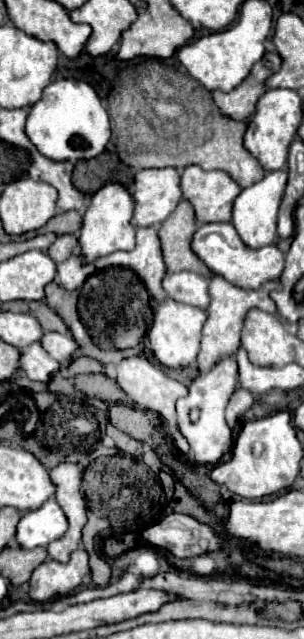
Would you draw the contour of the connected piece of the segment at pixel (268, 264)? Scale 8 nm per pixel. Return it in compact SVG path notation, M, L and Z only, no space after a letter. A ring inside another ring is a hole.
M225 222L199 226L193 234L191 248L213 274L223 276L227 282L231 282L233 286L239 286L243 290L257 290L267 280L277 280L285 268L285 256L275 244L263 246L259 250L251 250L241 242L233 224L225 224Z

